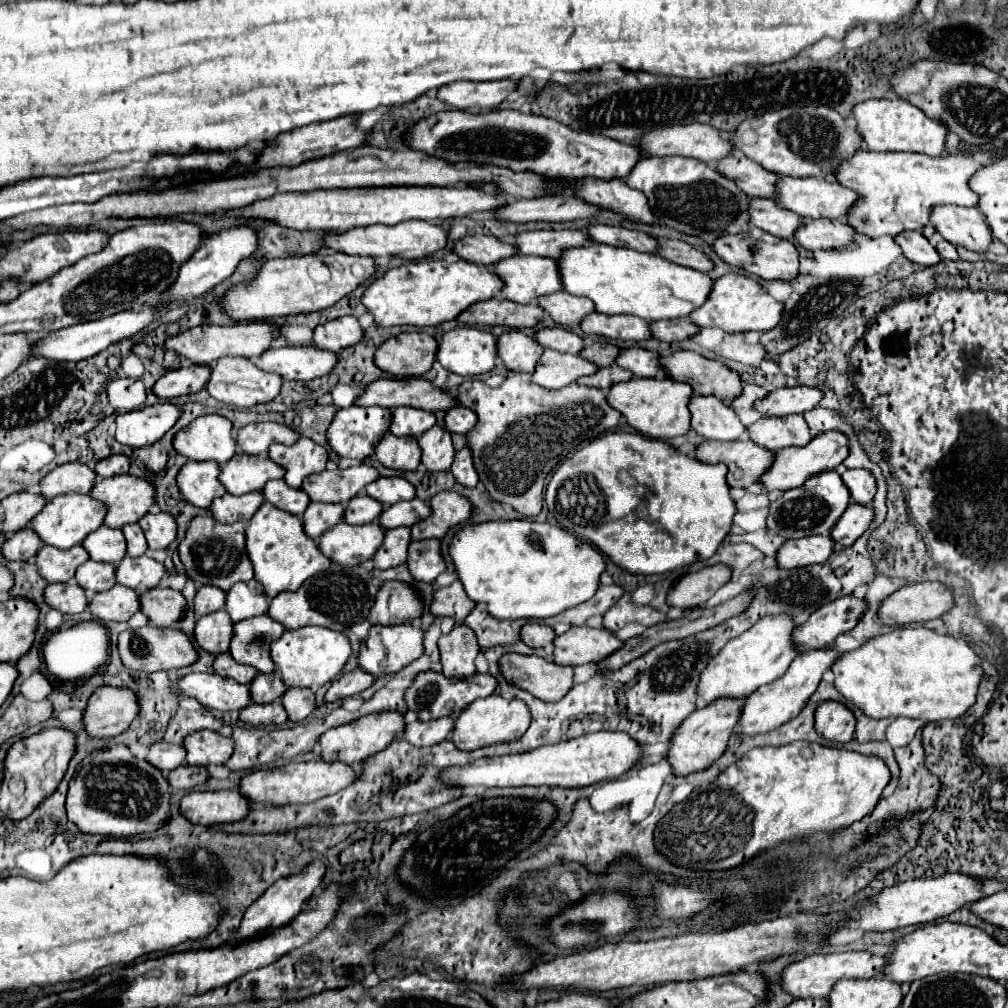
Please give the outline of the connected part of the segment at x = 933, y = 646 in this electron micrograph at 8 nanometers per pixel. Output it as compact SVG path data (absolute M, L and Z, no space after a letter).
M898 627L892 633L866 641L860 649L844 653L834 665L836 689L852 703L856 703L868 717L914 717L922 721L942 721L962 717L972 703L976 703L978 685L982 681L982 657L962 637L940 635L924 627Z

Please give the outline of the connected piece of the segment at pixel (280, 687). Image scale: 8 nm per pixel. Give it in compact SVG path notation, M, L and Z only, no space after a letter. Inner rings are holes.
M258 673L256 679L250 683L250 695L254 703L278 701L278 697L282 697L286 689L288 687L284 687L284 681L276 673L270 673L270 675Z

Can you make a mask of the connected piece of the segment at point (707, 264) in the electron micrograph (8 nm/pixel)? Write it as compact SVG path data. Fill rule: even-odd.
M662 241L660 255L676 265L684 265L702 273L710 273L714 269L712 259L702 249L692 247L686 241Z

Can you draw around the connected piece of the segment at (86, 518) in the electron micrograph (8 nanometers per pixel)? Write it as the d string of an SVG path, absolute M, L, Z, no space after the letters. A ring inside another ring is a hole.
M68 493L68 495L58 495L50 499L48 505L36 515L36 519L32 519L32 527L46 545L70 549L74 545L80 545L92 531L104 525L106 513L108 513L108 507L104 507L104 503L100 503L98 499L94 501L90 495Z

